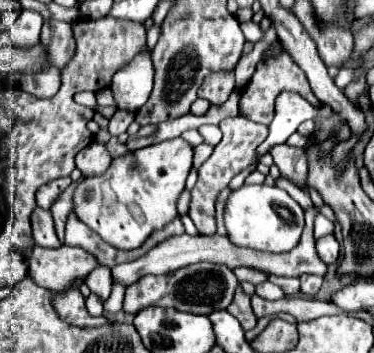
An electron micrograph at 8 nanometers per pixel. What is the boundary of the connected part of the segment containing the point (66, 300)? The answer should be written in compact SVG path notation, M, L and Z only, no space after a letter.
M73 289L67 295L61 295L55 301L55 305L57 305L59 313L61 313L61 319L67 321L67 323L71 323L71 325L79 325L79 327L99 327L99 325L113 323L105 315L91 317L89 311L87 311L87 307L85 307L85 297L81 295L79 289Z

